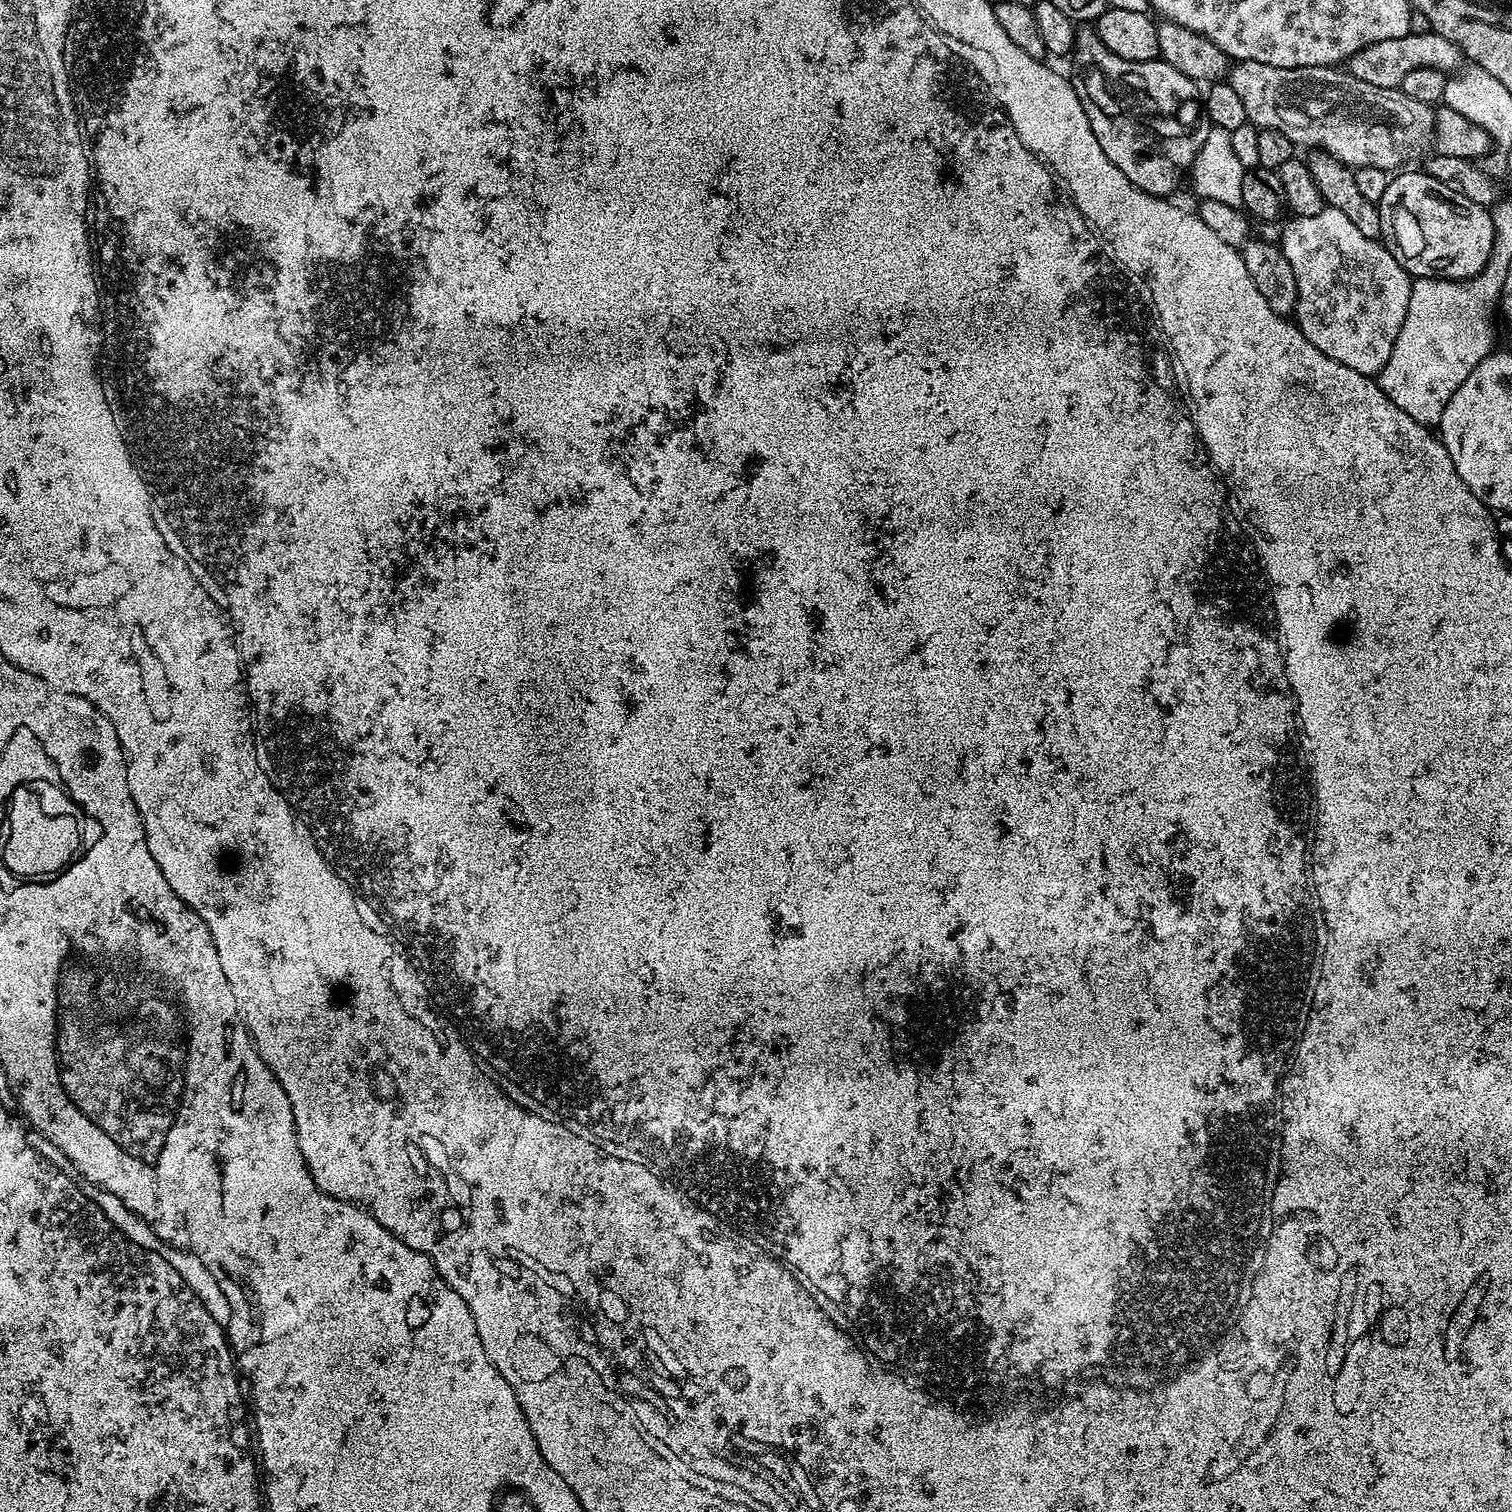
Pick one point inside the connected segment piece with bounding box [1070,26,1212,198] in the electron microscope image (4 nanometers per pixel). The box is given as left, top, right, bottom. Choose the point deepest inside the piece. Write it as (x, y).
(1149, 118)

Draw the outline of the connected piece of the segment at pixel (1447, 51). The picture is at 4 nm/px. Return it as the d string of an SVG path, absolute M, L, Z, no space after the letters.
M1413 30L1402 38L1386 38L1382 42L1374 42L1362 50L1358 50L1348 61L1346 71L1354 78L1362 82L1370 82L1370 86L1382 86L1383 88L1399 88L1402 78L1410 74L1410 70L1418 70L1422 67L1437 68L1449 74L1462 61L1462 53L1458 45L1440 37L1431 30Z

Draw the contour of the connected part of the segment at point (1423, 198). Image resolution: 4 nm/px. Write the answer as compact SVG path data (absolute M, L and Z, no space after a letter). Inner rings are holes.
M1412 170L1397 171L1389 179L1386 194L1382 194L1378 205L1382 222L1380 234L1386 238L1398 266L1406 269L1413 278L1437 276L1439 280L1469 280L1471 276L1477 276L1486 266L1496 241L1491 211L1485 205L1470 202L1466 194L1450 190L1450 186L1438 182L1438 178L1430 178L1423 170L1408 171Z

